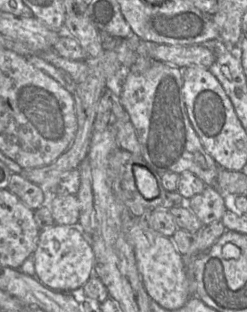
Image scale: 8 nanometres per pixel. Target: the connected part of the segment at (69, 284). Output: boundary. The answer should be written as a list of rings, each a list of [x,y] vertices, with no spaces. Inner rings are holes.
[[[54,224],[41,230],[33,258],[36,278],[54,291],[79,293],[94,274],[94,253],[90,239],[79,225]]]

